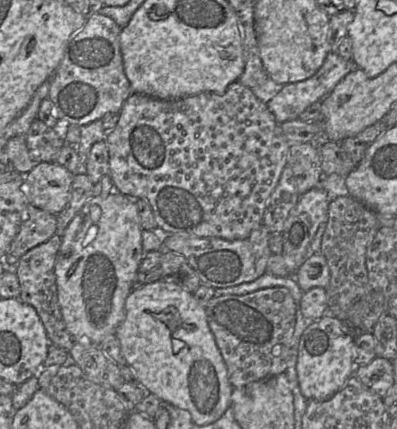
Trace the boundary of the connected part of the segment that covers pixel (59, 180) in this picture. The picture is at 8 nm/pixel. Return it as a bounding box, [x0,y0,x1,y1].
[25,162,74,215]

